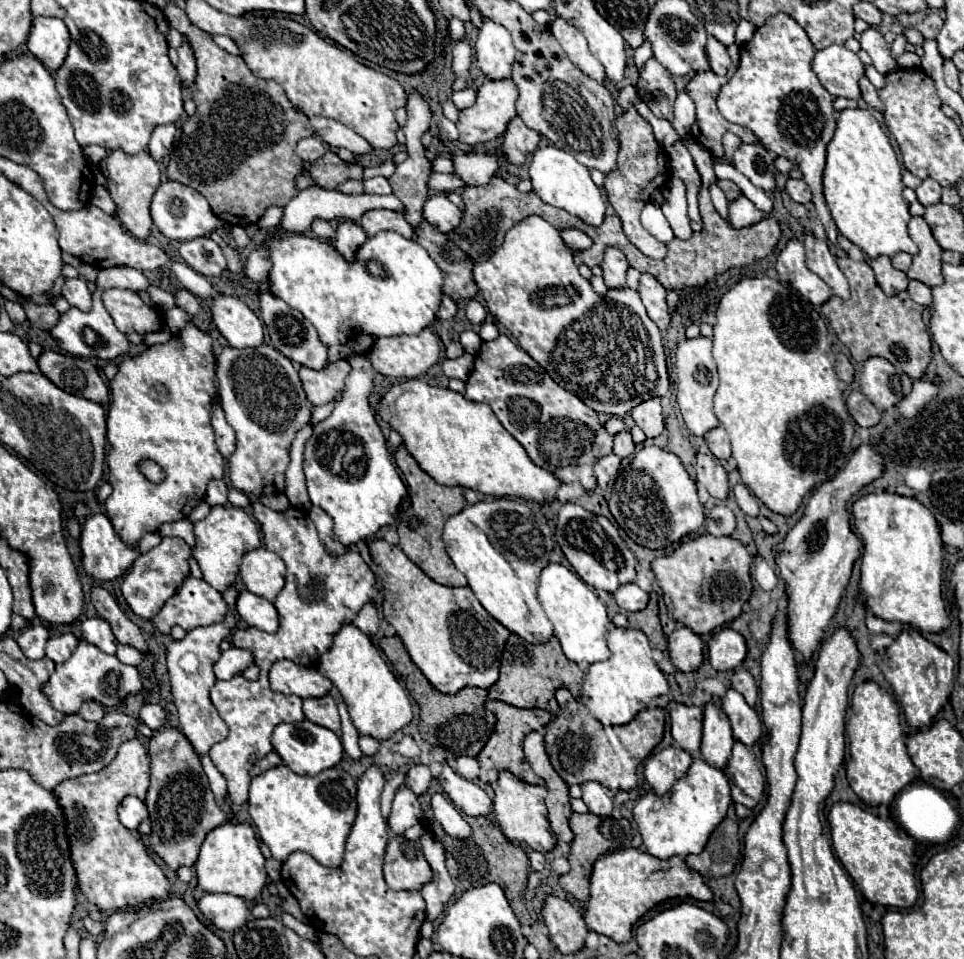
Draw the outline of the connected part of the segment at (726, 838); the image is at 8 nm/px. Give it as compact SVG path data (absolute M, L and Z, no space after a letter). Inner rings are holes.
M730 806L726 818L712 832L706 848L700 854L686 856L686 866L702 876L722 878L734 870L738 852L738 818L734 814L734 806Z

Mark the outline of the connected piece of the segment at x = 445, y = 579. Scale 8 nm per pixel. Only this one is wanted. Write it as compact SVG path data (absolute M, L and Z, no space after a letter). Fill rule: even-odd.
M404 444L400 448L396 448L394 460L396 460L398 468L402 470L406 482L408 482L408 492L410 492L410 500L412 500L410 510L398 522L398 536L400 536L400 546L402 546L404 554L416 566L420 566L434 582L444 584L444 586L466 586L464 574L456 570L456 566L452 564L452 560L444 548L444 542L442 542L442 530L444 530L446 518L458 514L466 506L462 488L460 486L450 488L450 486L438 484L432 476L428 476L418 466L418 462L410 456L410 452L406 450Z

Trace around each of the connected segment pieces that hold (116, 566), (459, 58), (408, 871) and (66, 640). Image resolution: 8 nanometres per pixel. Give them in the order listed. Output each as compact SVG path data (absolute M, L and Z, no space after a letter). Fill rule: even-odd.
M94 514L94 516L88 516L86 518L84 528L82 528L82 538L80 538L80 546L82 546L82 554L84 554L82 564L84 564L84 570L90 576L98 578L98 580L116 580L118 576L122 576L134 564L134 560L138 558L136 554L148 552L154 546L158 546L160 542L162 542L162 536L160 534L146 534L146 538L142 538L142 542L136 548L126 548L122 544L122 540L118 538L116 530L112 528L108 516Z
M458 42L454 46L454 74L456 74L456 80L450 84L450 90L456 92L456 90L464 90L466 88L466 78L468 78L468 66L470 66L470 44L468 42Z
M392 836L386 846L384 878L392 890L420 890L430 882L432 870L418 842Z
M70 632L68 634L62 634L62 636L54 636L46 644L46 656L50 660L54 660L56 664L58 662L66 662L72 656L72 652L76 650L76 646L78 646L78 640Z

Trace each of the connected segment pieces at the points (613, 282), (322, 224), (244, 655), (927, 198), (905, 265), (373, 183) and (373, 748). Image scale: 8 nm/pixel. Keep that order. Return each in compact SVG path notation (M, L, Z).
M606 248L602 270L604 270L604 282L606 282L608 288L622 288L622 286L626 286L628 262L626 262L624 254L618 248Z
M314 220L312 234L322 240L334 240L334 228L326 220Z
M232 646L230 650L222 652L220 660L214 666L214 674L218 680L230 680L230 678L242 674L252 664L254 664L254 656L252 656L250 648Z
M926 178L926 180L922 180L922 184L916 188L916 194L918 194L920 204L930 206L930 204L934 204L934 202L940 202L942 186L940 186L936 180Z
M898 252L896 256L892 256L892 266L902 270L902 272L908 272L910 264L912 264L912 256L906 254L906 252Z
M374 176L370 180L364 180L364 192L366 194L392 194L390 182L384 176Z
M360 736L360 750L364 752L364 756L374 756L380 748L380 742L370 738L370 736Z

